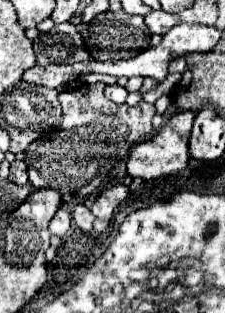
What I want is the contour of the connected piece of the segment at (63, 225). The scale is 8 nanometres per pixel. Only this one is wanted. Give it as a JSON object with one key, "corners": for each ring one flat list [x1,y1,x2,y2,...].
{"corners":[[64,205,64,207,60,207,60,209,56,211,54,219,50,221,50,233,52,233,52,235,60,235,60,237,62,237,62,235,70,229,70,225,72,225,70,211,68,211,68,207]]}

